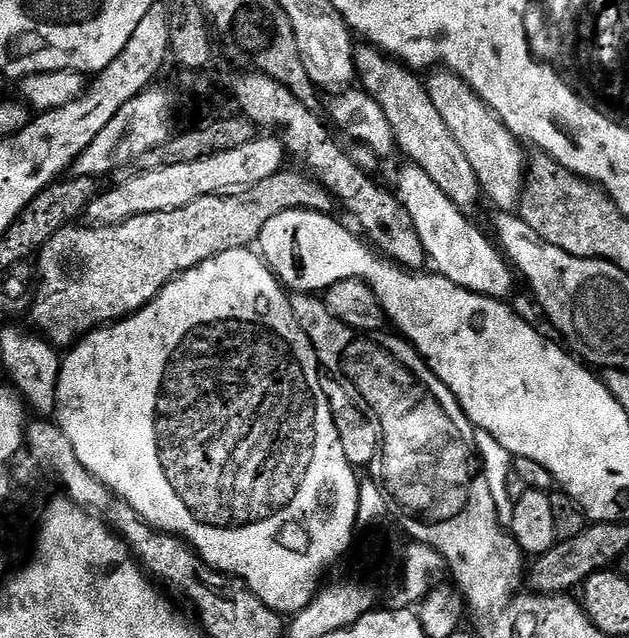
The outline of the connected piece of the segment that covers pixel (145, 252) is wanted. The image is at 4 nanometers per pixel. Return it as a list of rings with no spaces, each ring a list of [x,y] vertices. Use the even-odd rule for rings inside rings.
[[[286,167],[271,175],[271,179],[263,179],[263,183],[251,185],[247,189],[200,197],[195,199],[195,203],[187,203],[187,207],[179,207],[175,211],[135,215],[118,225],[90,227],[88,224],[70,223],[55,231],[55,235],[47,239],[47,243],[35,257],[41,282],[38,280],[35,285],[31,318],[41,328],[37,328],[40,336],[54,347],[72,347],[85,334],[138,313],[144,305],[150,305],[156,299],[168,281],[188,269],[196,269],[208,257],[214,257],[223,251],[250,248],[260,238],[263,227],[267,227],[267,219],[275,219],[275,215],[283,215],[283,211],[292,209],[332,214],[333,207],[335,209],[332,194],[308,172],[300,172],[296,173],[292,167]]]

